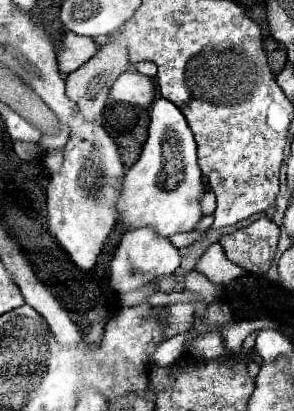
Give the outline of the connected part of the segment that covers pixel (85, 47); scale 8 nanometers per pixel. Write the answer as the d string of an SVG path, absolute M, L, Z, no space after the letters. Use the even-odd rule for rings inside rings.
M65 31L61 37L61 43L55 51L59 71L69 75L71 71L79 69L87 59L91 59L95 55L95 51L97 51L97 45L89 37L81 37L71 31Z

